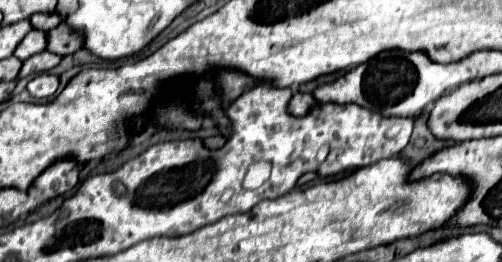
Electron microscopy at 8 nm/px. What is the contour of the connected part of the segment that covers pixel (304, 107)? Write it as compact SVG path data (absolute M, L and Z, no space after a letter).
M295 92L295 94L293 94L291 112L293 112L293 114L299 114L299 112L301 112L301 114L307 114L307 112L309 112L309 110L311 110L315 104L317 103L312 95Z

